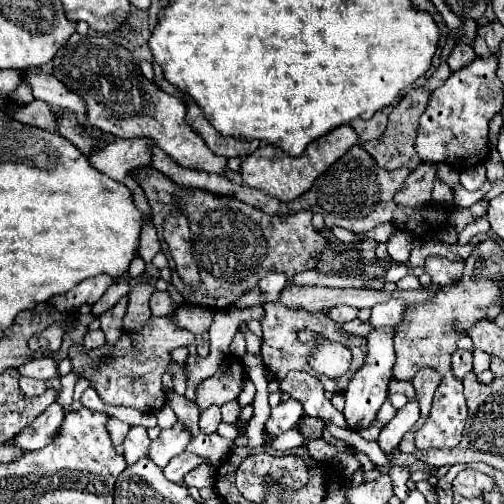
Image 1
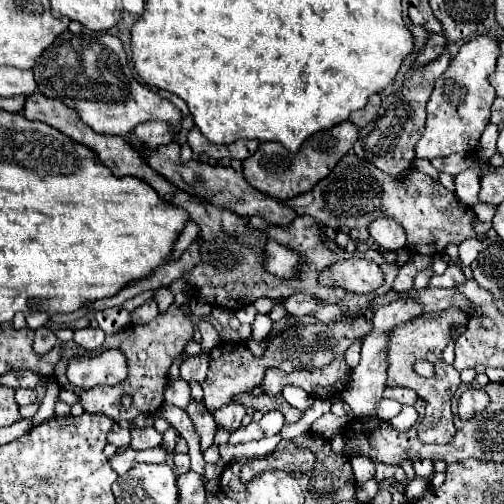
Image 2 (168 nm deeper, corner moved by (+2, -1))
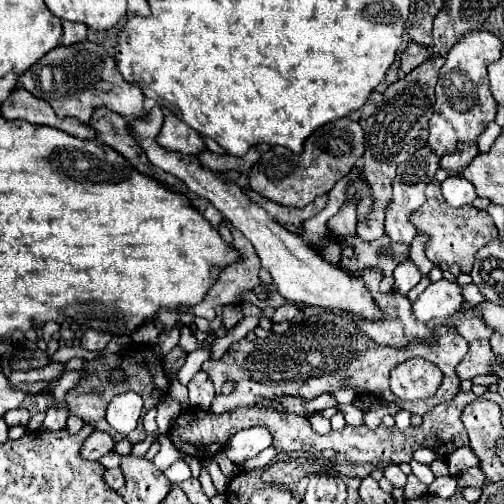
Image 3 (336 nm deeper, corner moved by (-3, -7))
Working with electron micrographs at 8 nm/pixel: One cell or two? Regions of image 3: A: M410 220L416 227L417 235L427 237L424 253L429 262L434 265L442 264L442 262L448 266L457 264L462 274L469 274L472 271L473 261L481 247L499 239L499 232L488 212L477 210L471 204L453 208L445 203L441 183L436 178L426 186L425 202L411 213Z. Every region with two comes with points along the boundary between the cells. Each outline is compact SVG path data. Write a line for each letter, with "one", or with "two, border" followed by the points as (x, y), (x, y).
A: one

